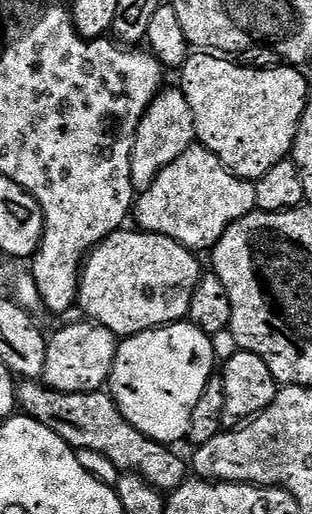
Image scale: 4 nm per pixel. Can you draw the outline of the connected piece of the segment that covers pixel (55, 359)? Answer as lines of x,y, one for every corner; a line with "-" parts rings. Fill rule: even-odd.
83,321
72,322
69,326
54,331
48,338
46,368
42,382
49,390
94,394
103,391
109,385
116,359
118,335
110,332
110,328
99,326
97,322

